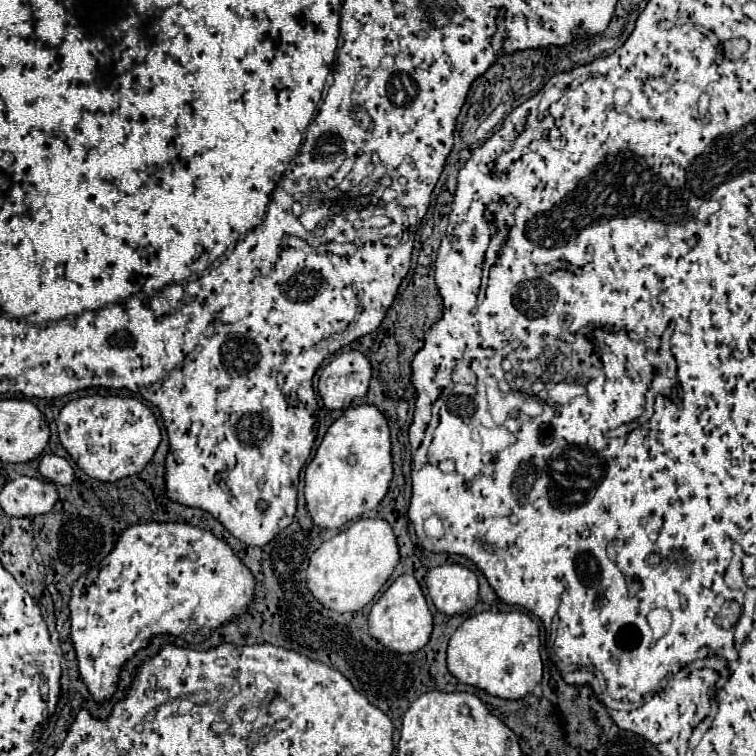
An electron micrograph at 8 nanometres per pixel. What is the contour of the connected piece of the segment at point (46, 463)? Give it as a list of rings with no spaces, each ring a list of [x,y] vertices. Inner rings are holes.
[[[44,455],[40,457],[40,465],[38,471],[44,479],[52,481],[52,483],[60,483],[60,485],[70,485],[70,481],[74,479],[72,467],[66,459],[58,457],[58,455]]]

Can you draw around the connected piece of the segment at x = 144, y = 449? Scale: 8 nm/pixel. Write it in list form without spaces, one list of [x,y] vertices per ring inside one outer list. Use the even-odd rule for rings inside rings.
[[[90,395],[64,405],[58,417],[58,437],[74,463],[94,479],[118,481],[140,473],[160,445],[160,427],[154,413],[134,397]]]

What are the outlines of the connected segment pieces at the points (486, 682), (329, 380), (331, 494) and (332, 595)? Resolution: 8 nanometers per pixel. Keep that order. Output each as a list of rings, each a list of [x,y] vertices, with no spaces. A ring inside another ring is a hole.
[[[522,611],[476,613],[450,637],[448,669],[458,681],[478,687],[494,697],[522,699],[542,681],[540,629],[536,621]]]
[[[344,351],[322,367],[318,391],[328,409],[344,409],[356,397],[366,395],[372,365],[360,351]]]
[[[358,405],[358,407],[346,409],[344,415],[330,425],[312,463],[306,469],[304,497],[306,497],[306,507],[312,521],[326,529],[340,529],[344,523],[372,511],[384,499],[392,481],[394,467],[392,467],[390,449],[392,449],[392,443],[390,443],[388,423],[374,405]]]
[[[358,519],[312,553],[308,565],[308,589],[332,611],[360,611],[388,581],[398,561],[400,549],[390,523],[386,519]]]

